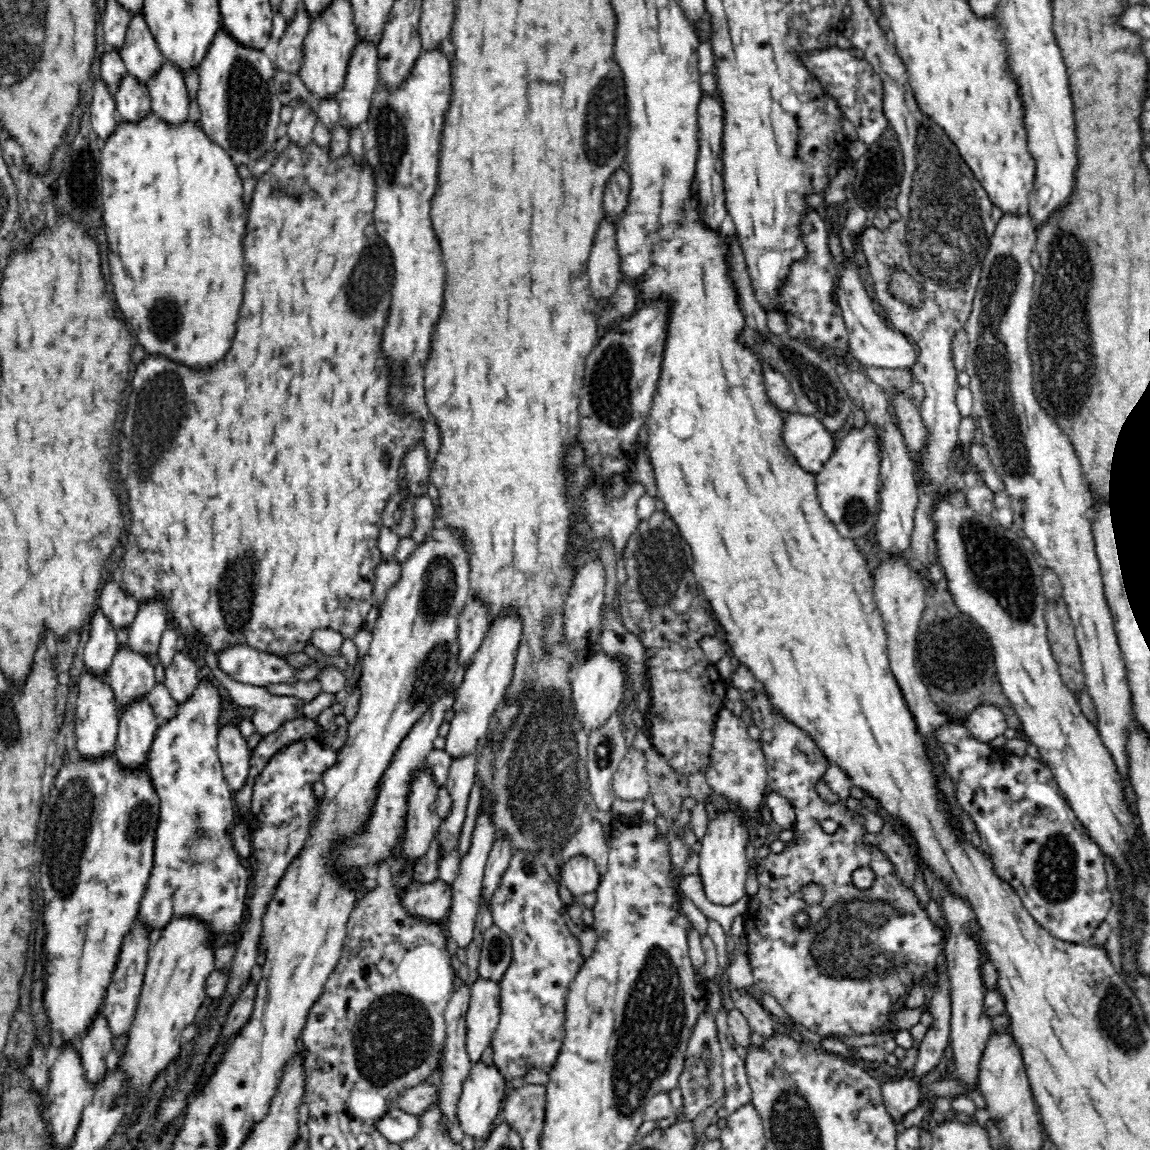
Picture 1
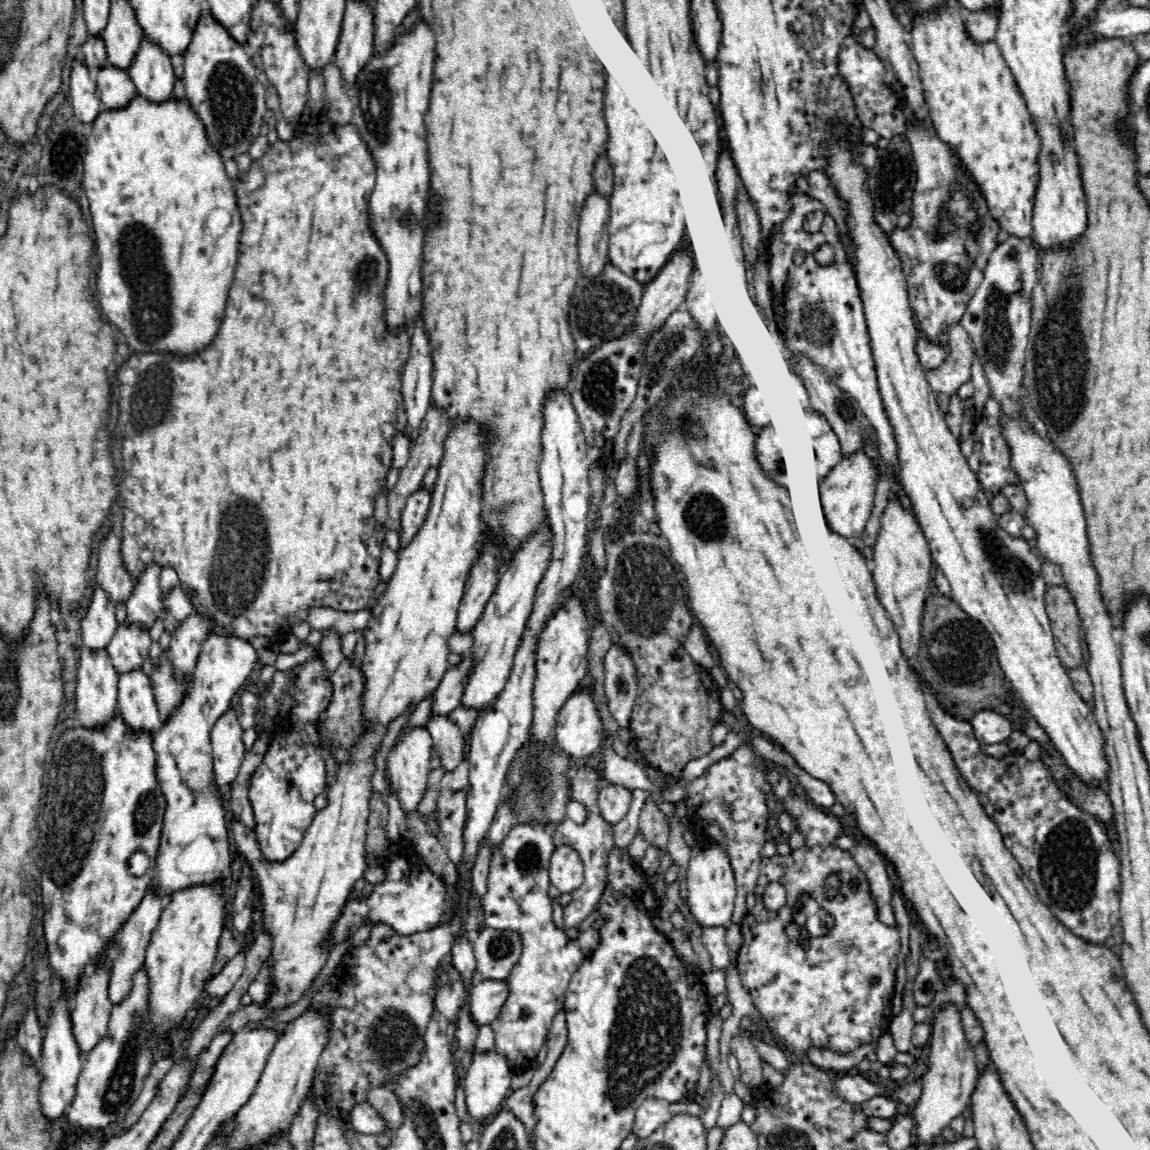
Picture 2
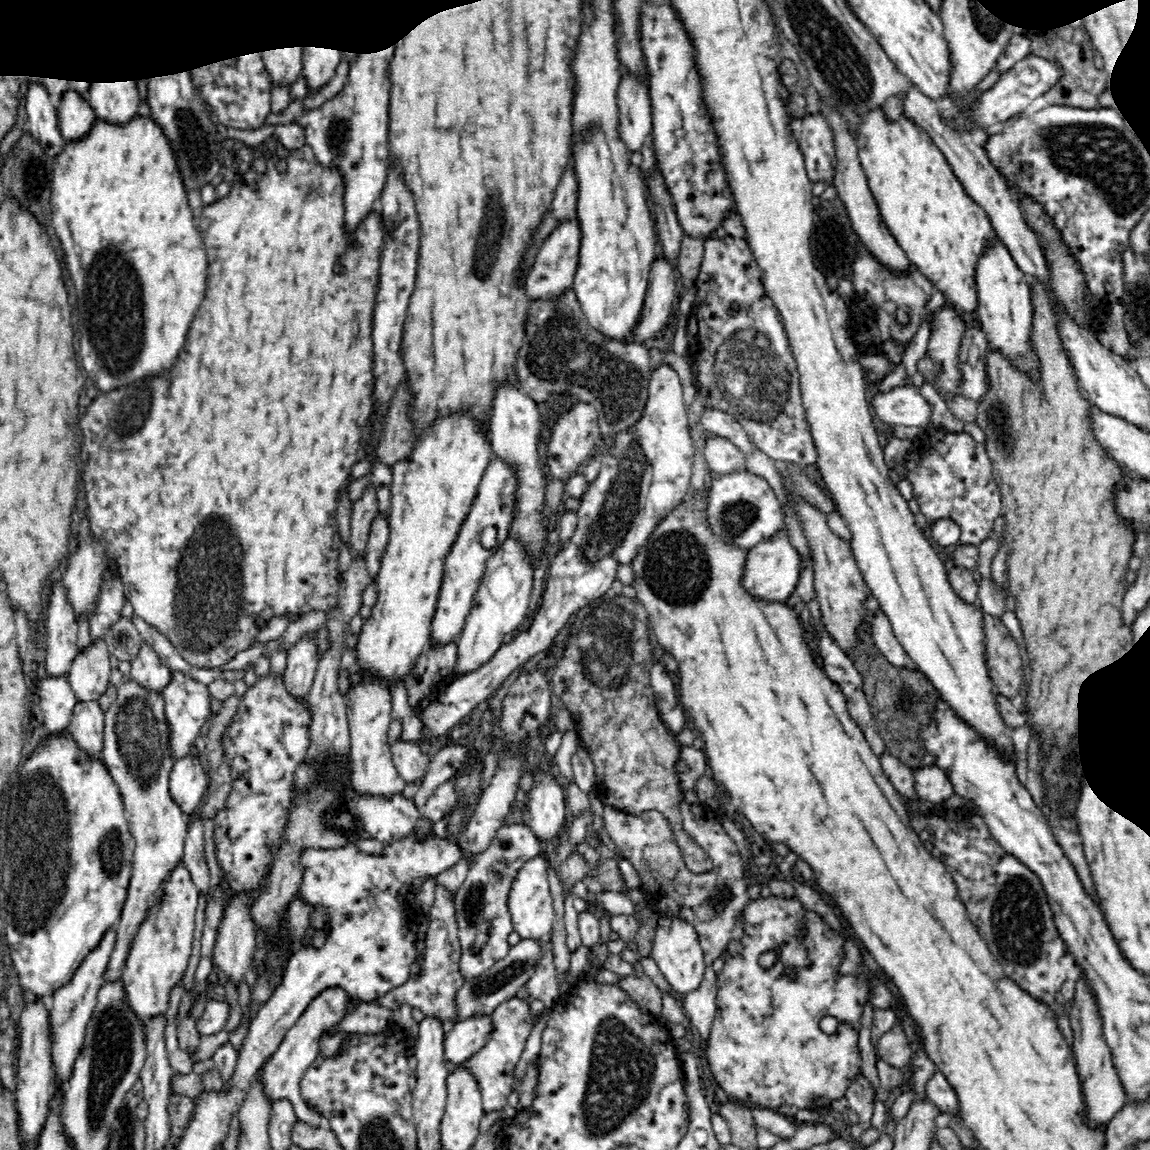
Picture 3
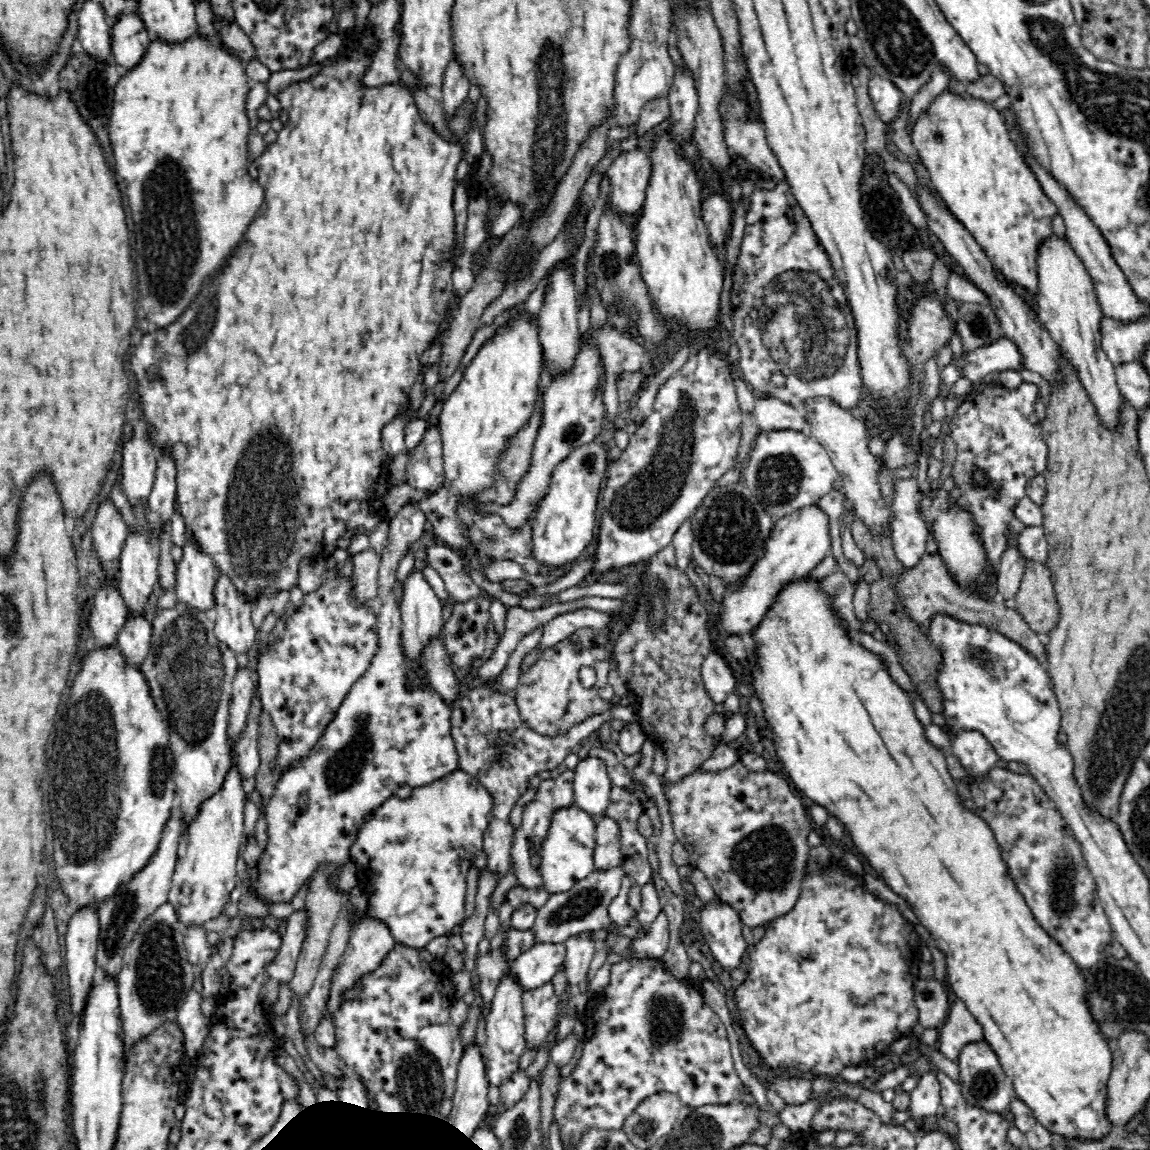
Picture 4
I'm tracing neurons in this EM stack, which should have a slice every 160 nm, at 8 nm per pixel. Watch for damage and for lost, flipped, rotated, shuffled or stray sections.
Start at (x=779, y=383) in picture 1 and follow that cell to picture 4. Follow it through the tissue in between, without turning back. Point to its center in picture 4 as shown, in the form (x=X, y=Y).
(x=773, y=415)

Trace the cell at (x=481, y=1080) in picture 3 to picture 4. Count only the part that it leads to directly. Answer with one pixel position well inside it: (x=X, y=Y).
(x=540, y=1006)

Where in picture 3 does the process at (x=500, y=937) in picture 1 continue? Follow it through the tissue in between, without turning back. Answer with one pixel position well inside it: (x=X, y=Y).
(x=479, y=996)

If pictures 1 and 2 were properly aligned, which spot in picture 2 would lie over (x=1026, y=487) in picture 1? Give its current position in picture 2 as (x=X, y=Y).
(x=1028, y=486)

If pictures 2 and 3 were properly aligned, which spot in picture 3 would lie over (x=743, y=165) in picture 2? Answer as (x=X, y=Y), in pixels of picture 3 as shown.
(x=676, y=221)

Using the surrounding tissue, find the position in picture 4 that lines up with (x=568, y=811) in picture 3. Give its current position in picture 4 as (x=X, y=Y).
(x=613, y=760)

